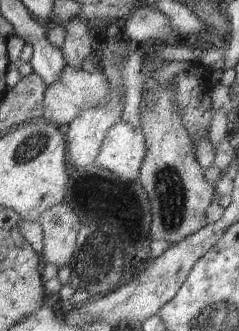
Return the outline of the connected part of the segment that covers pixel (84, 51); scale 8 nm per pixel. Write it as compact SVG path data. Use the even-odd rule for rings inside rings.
M74 17L62 26L65 33L65 41L61 50L65 56L65 61L69 67L82 69L82 60L86 56L92 57L94 52L92 49L92 33L86 26L86 22L79 17Z

